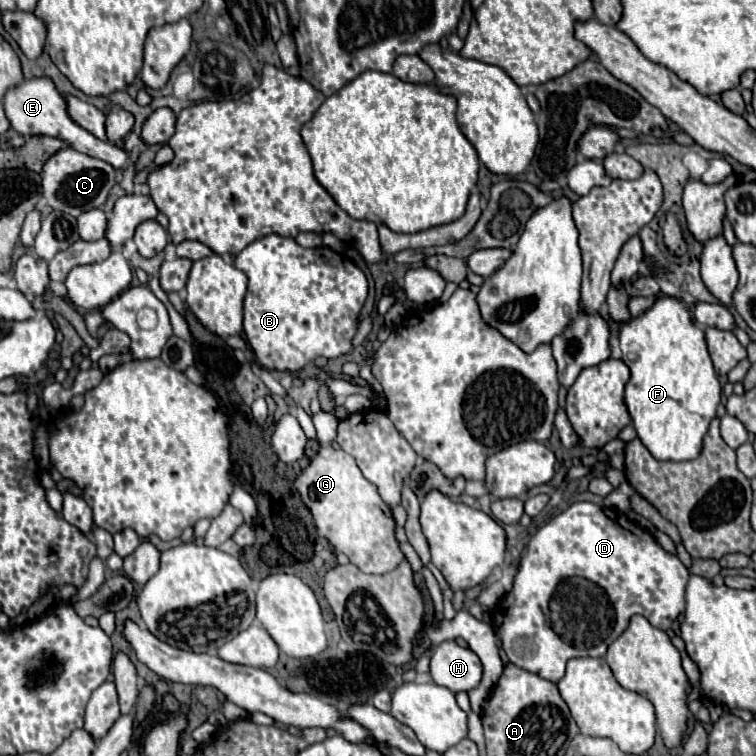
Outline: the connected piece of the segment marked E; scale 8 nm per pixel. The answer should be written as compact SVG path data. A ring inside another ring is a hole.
M41 77L41 79L25 79L21 85L11 87L3 97L3 109L5 109L5 115L7 115L9 123L11 123L11 129L15 129L17 133L21 133L25 137L51 135L51 137L63 139L69 147L73 147L73 149L77 149L77 151L81 151L81 153L85 153L89 157L95 157L95 159L101 159L101 161L113 165L113 169L123 169L127 165L129 153L123 147L93 137L89 131L85 131L83 127L75 125L69 119L67 109L65 109L65 99L55 89L51 79L45 79L45 77Z

